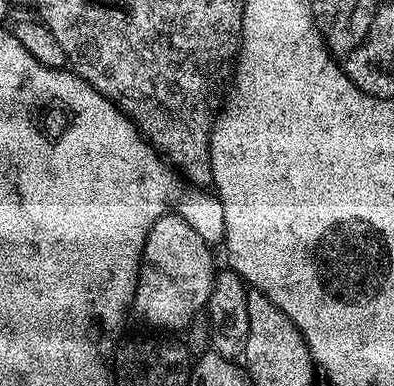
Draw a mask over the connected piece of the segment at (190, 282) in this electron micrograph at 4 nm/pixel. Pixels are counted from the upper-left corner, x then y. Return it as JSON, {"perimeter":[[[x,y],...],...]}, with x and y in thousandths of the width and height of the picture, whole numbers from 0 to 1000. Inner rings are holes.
{"perimeter":[[[406,554],[398,583],[378,604],[363,648],[363,676],[353,684],[353,725],[343,751],[340,813],[353,813],[373,837],[393,847],[416,847],[424,858],[454,858],[482,850],[497,816],[523,798],[530,780],[530,759],[546,736],[551,689],[536,674],[538,642],[515,622],[510,604],[490,593],[449,554]]]}

